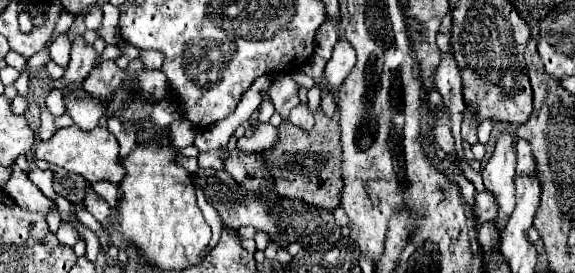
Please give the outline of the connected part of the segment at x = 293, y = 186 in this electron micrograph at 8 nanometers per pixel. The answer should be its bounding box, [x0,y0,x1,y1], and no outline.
[261,110,341,208]

